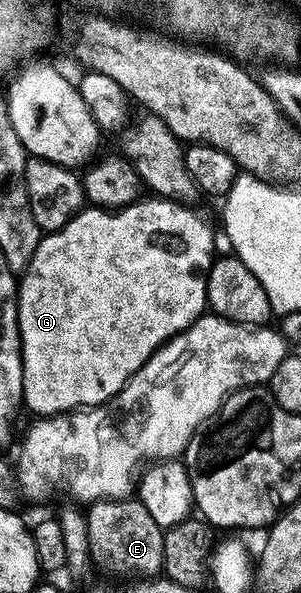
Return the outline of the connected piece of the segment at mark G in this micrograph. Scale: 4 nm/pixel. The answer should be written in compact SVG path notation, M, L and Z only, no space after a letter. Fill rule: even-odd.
M150 196L150 199L139 200L131 206L123 206L117 212L107 212L101 208L86 208L75 216L64 228L47 233L36 248L36 252L32 256L32 260L27 264L26 269L20 275L20 281L16 286L16 309L18 311L18 331L22 334L22 400L25 409L31 410L34 416L49 416L51 414L65 414L71 410L81 410L88 406L101 406L103 402L108 401L112 396L116 396L116 392L120 392L120 388L124 388L124 384L128 379L135 374L139 368L143 366L155 352L160 349L166 341L174 338L178 334L182 334L189 328L190 325L203 314L207 313L208 307L206 304L206 273L210 271L210 263L215 257L214 251L214 234L210 231L210 226L194 211L189 205L180 202L171 202L168 198L160 198Z

